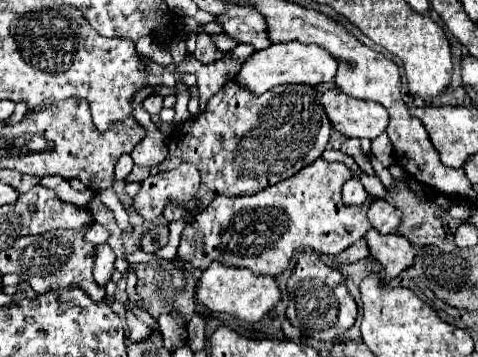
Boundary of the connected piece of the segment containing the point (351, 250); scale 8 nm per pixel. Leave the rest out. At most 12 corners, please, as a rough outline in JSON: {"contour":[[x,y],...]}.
{"contour":[[366,240],[354,242],[342,254],[336,262],[350,264],[366,258],[368,244]]}

